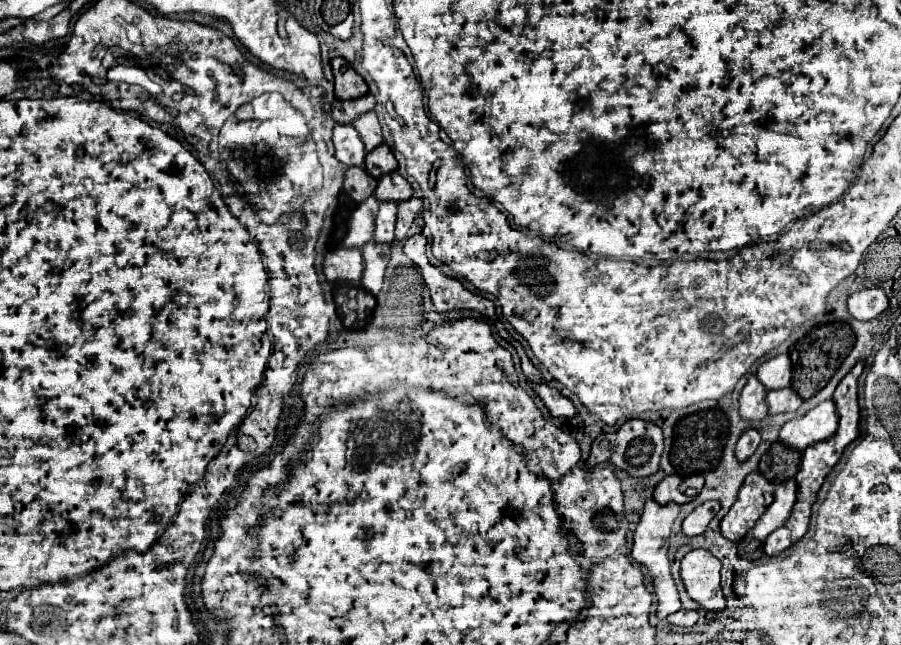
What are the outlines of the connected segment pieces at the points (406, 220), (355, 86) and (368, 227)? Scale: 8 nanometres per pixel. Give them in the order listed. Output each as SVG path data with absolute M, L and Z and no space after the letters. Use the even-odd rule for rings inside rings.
M413 196L413 198L405 200L405 202L399 202L395 240L399 240L399 242L405 240L407 232L409 232L409 228L411 228L411 224L413 224L413 220L415 220L415 216L417 216L417 212L421 210L421 206L423 206L423 202L421 202L417 196Z
M343 58L331 60L335 74L335 96L337 100L355 100L369 92L365 80L353 70L353 66Z
M369 196L353 212L351 224L349 224L349 234L343 240L343 244L347 248L363 248L369 240L373 240L373 220L377 218L377 208L379 208L377 198Z

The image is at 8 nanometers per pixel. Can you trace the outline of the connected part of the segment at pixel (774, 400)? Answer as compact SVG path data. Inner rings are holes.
M791 388L767 392L767 408L769 408L771 416L783 414L783 412L795 412L801 406L801 402L803 400Z

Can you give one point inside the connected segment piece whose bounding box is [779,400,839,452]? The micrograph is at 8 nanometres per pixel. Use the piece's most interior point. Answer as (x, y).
(817, 425)

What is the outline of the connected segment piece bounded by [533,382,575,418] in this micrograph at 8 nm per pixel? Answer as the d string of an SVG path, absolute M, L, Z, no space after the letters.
M545 382L537 384L537 388L533 388L533 390L545 402L545 406L551 412L551 416L555 416L555 418L573 418L575 416L573 402L567 396L563 396L559 390L547 386Z

